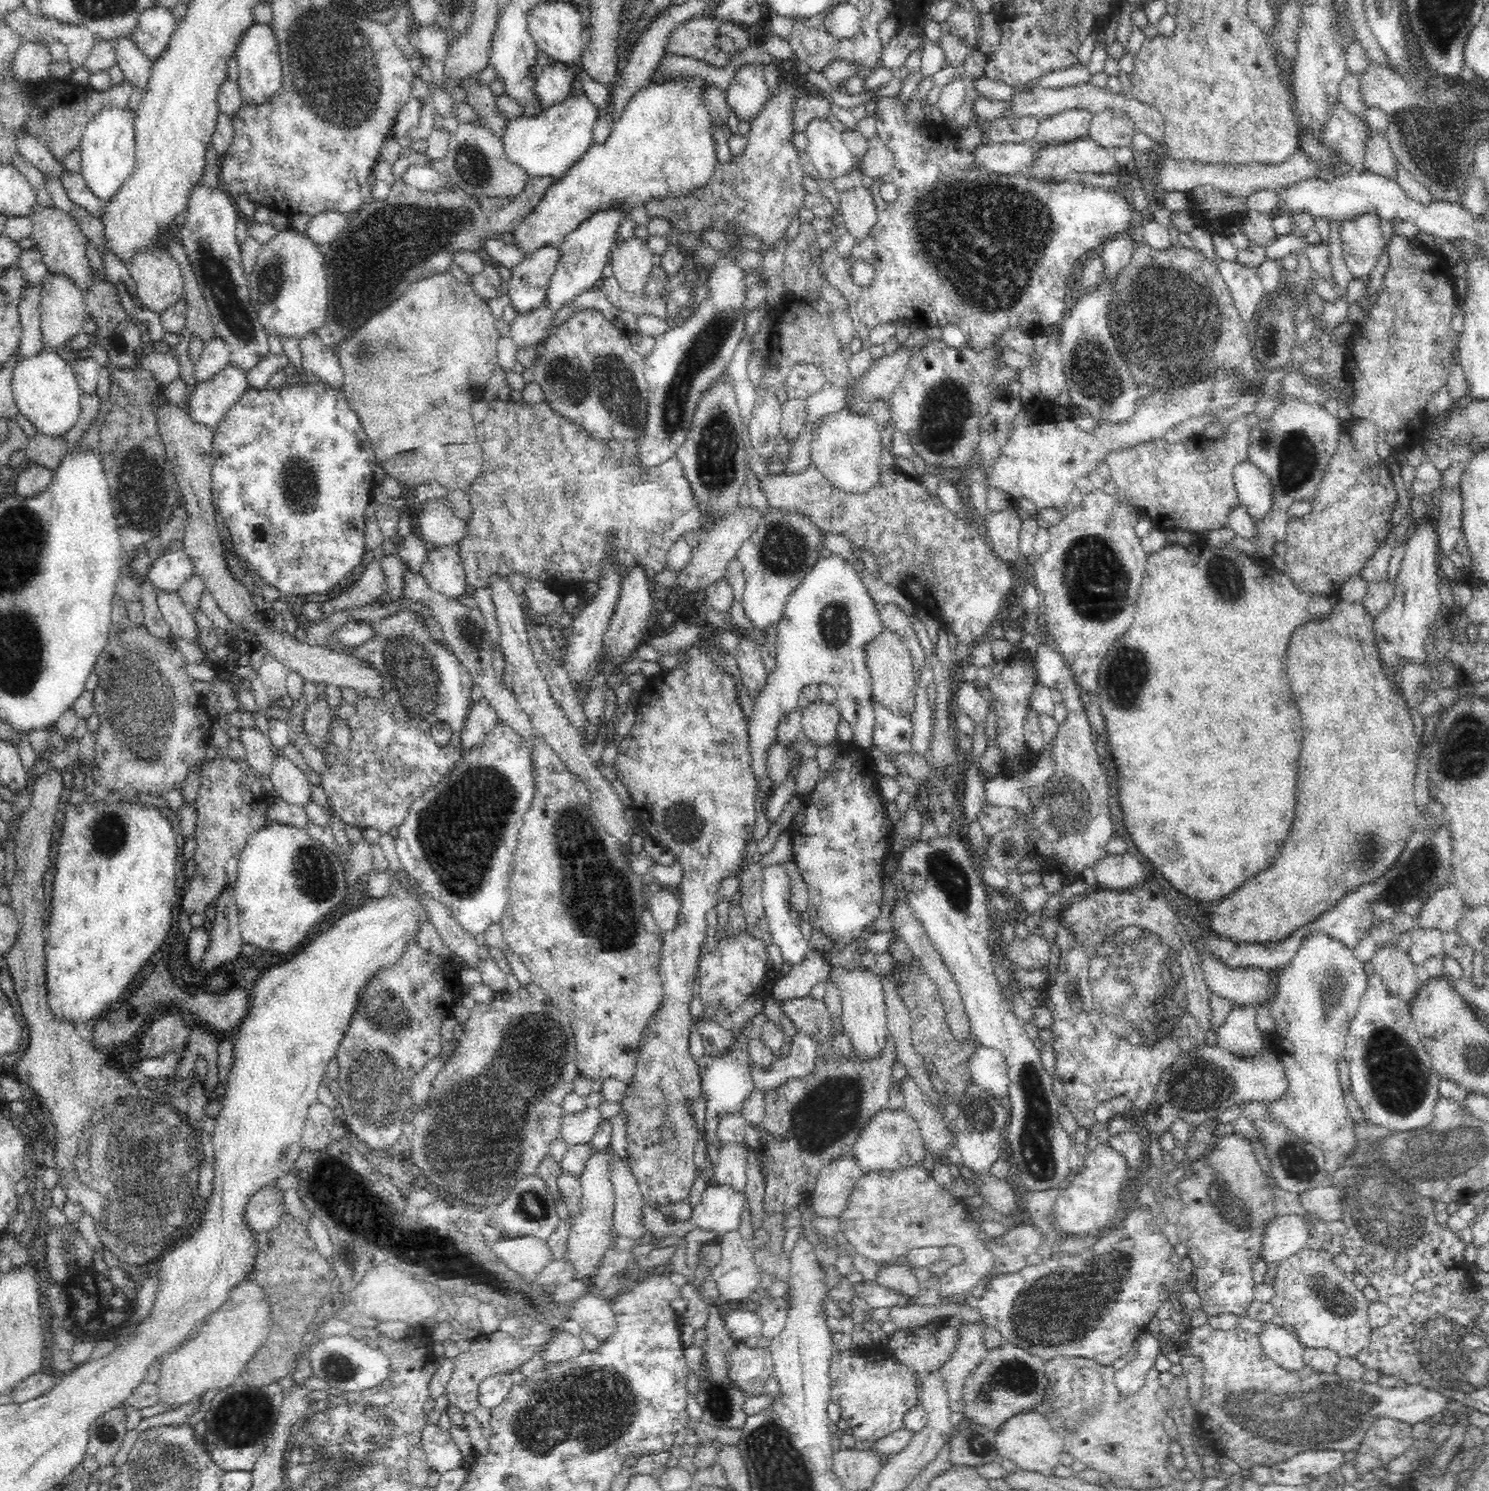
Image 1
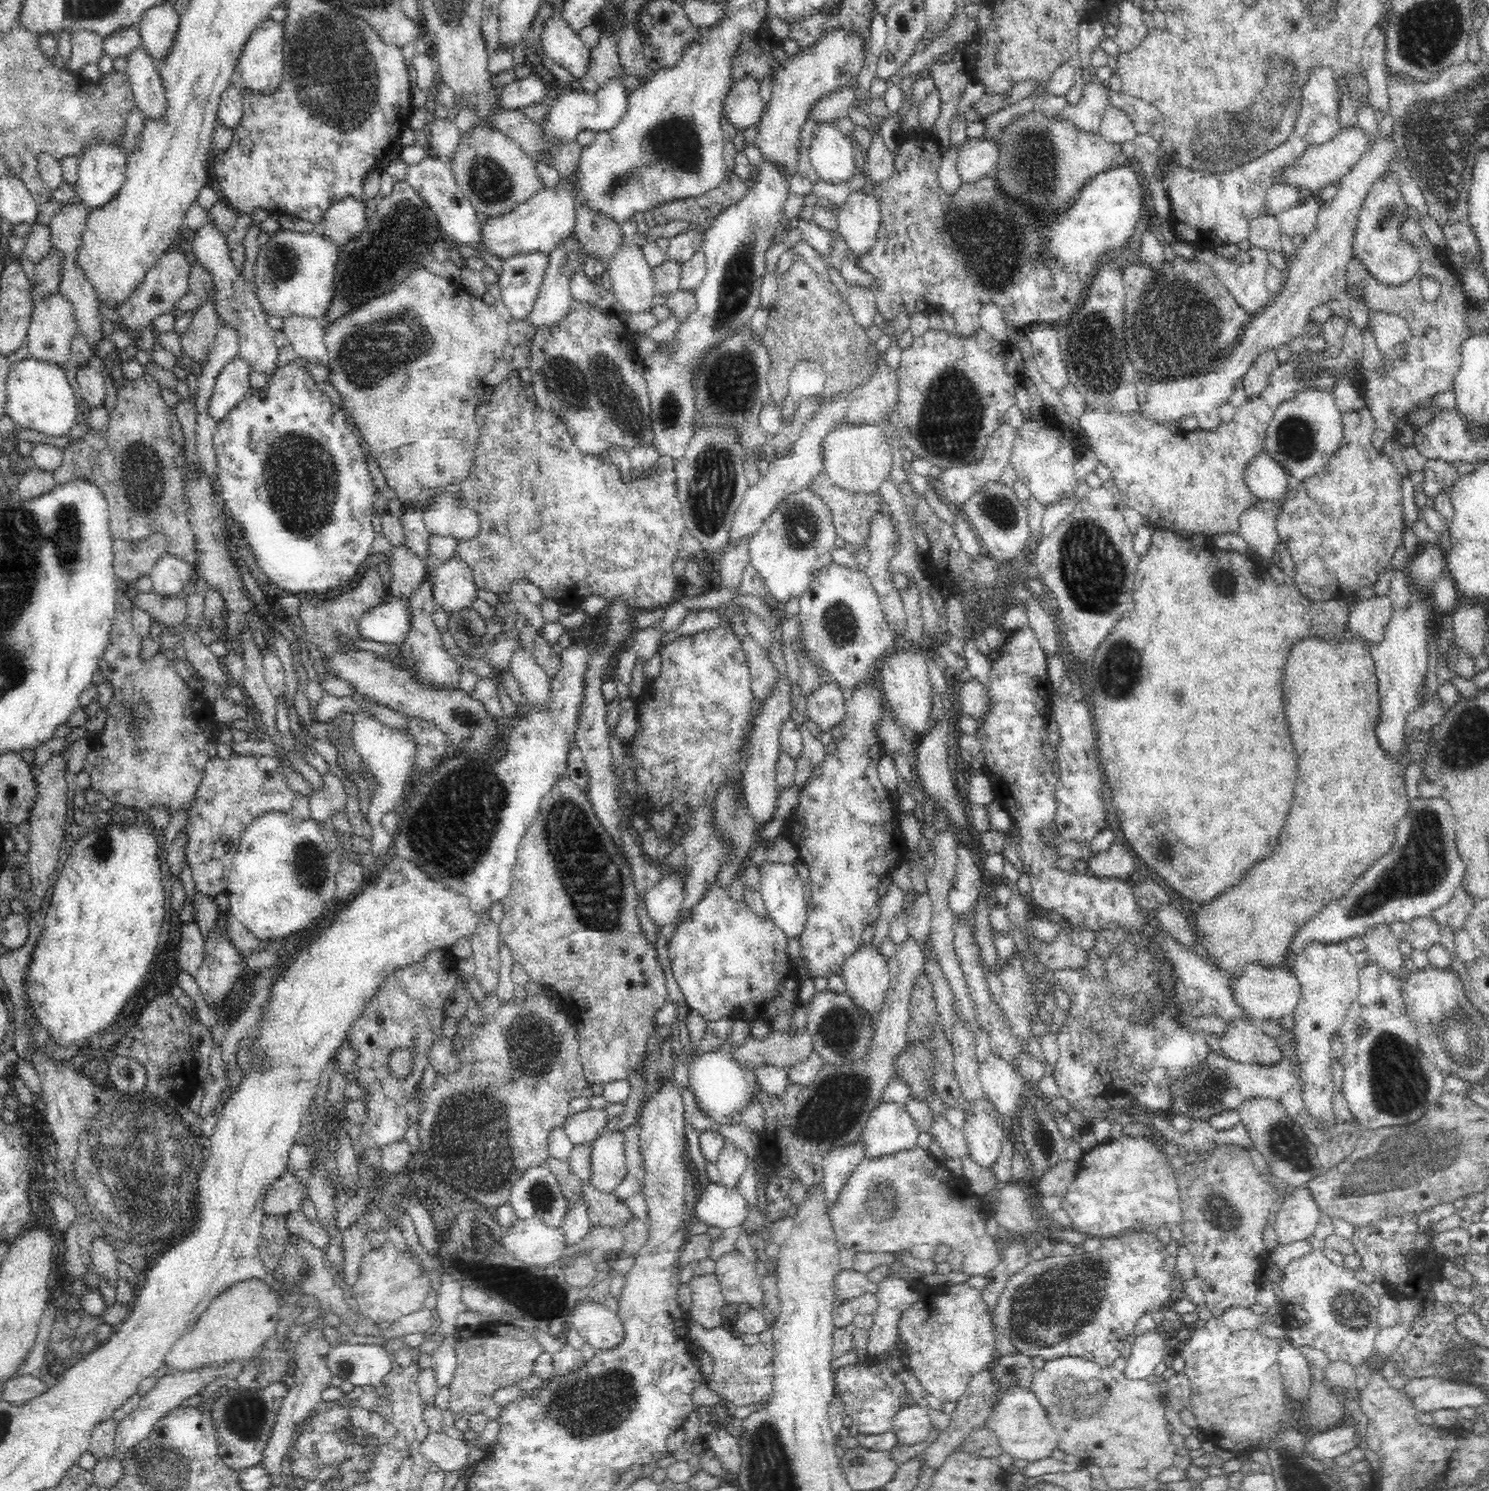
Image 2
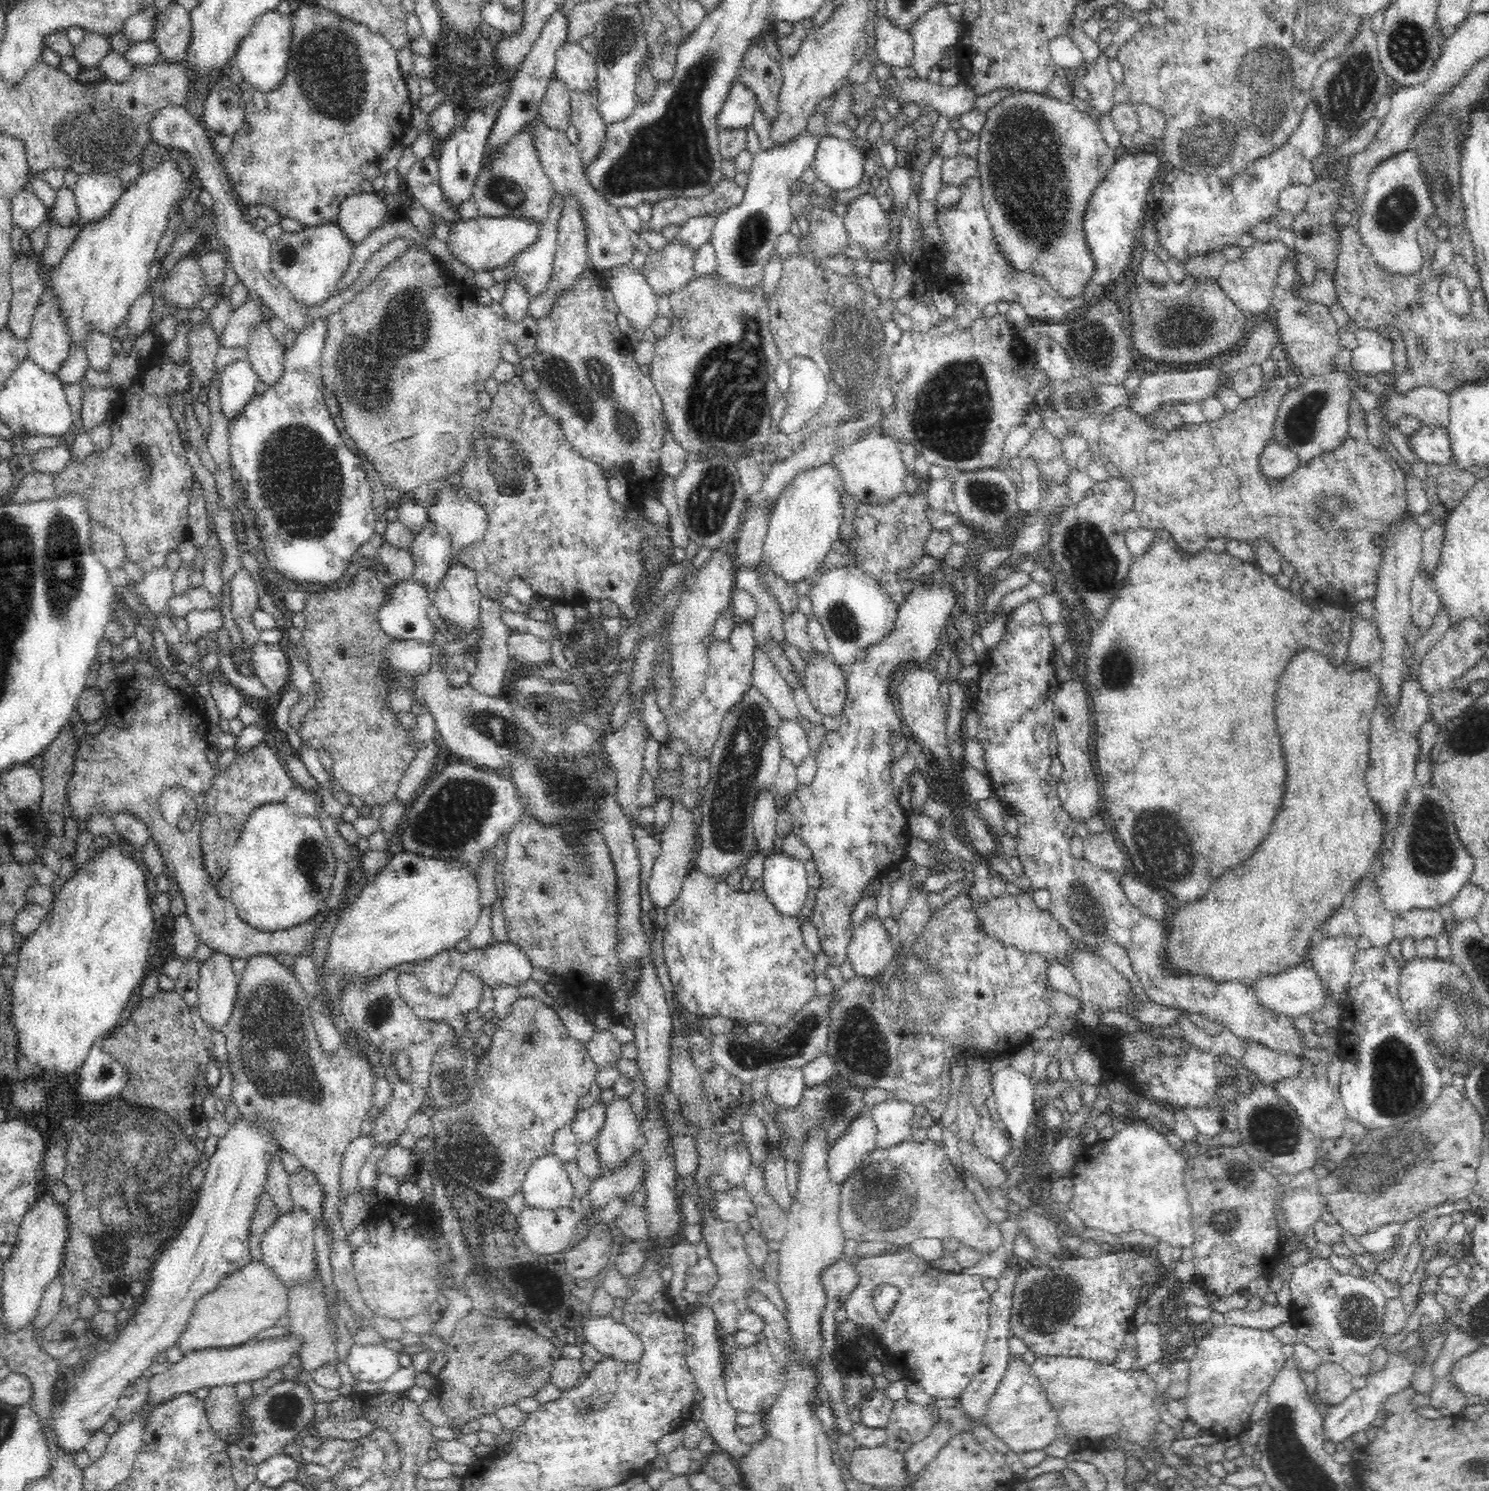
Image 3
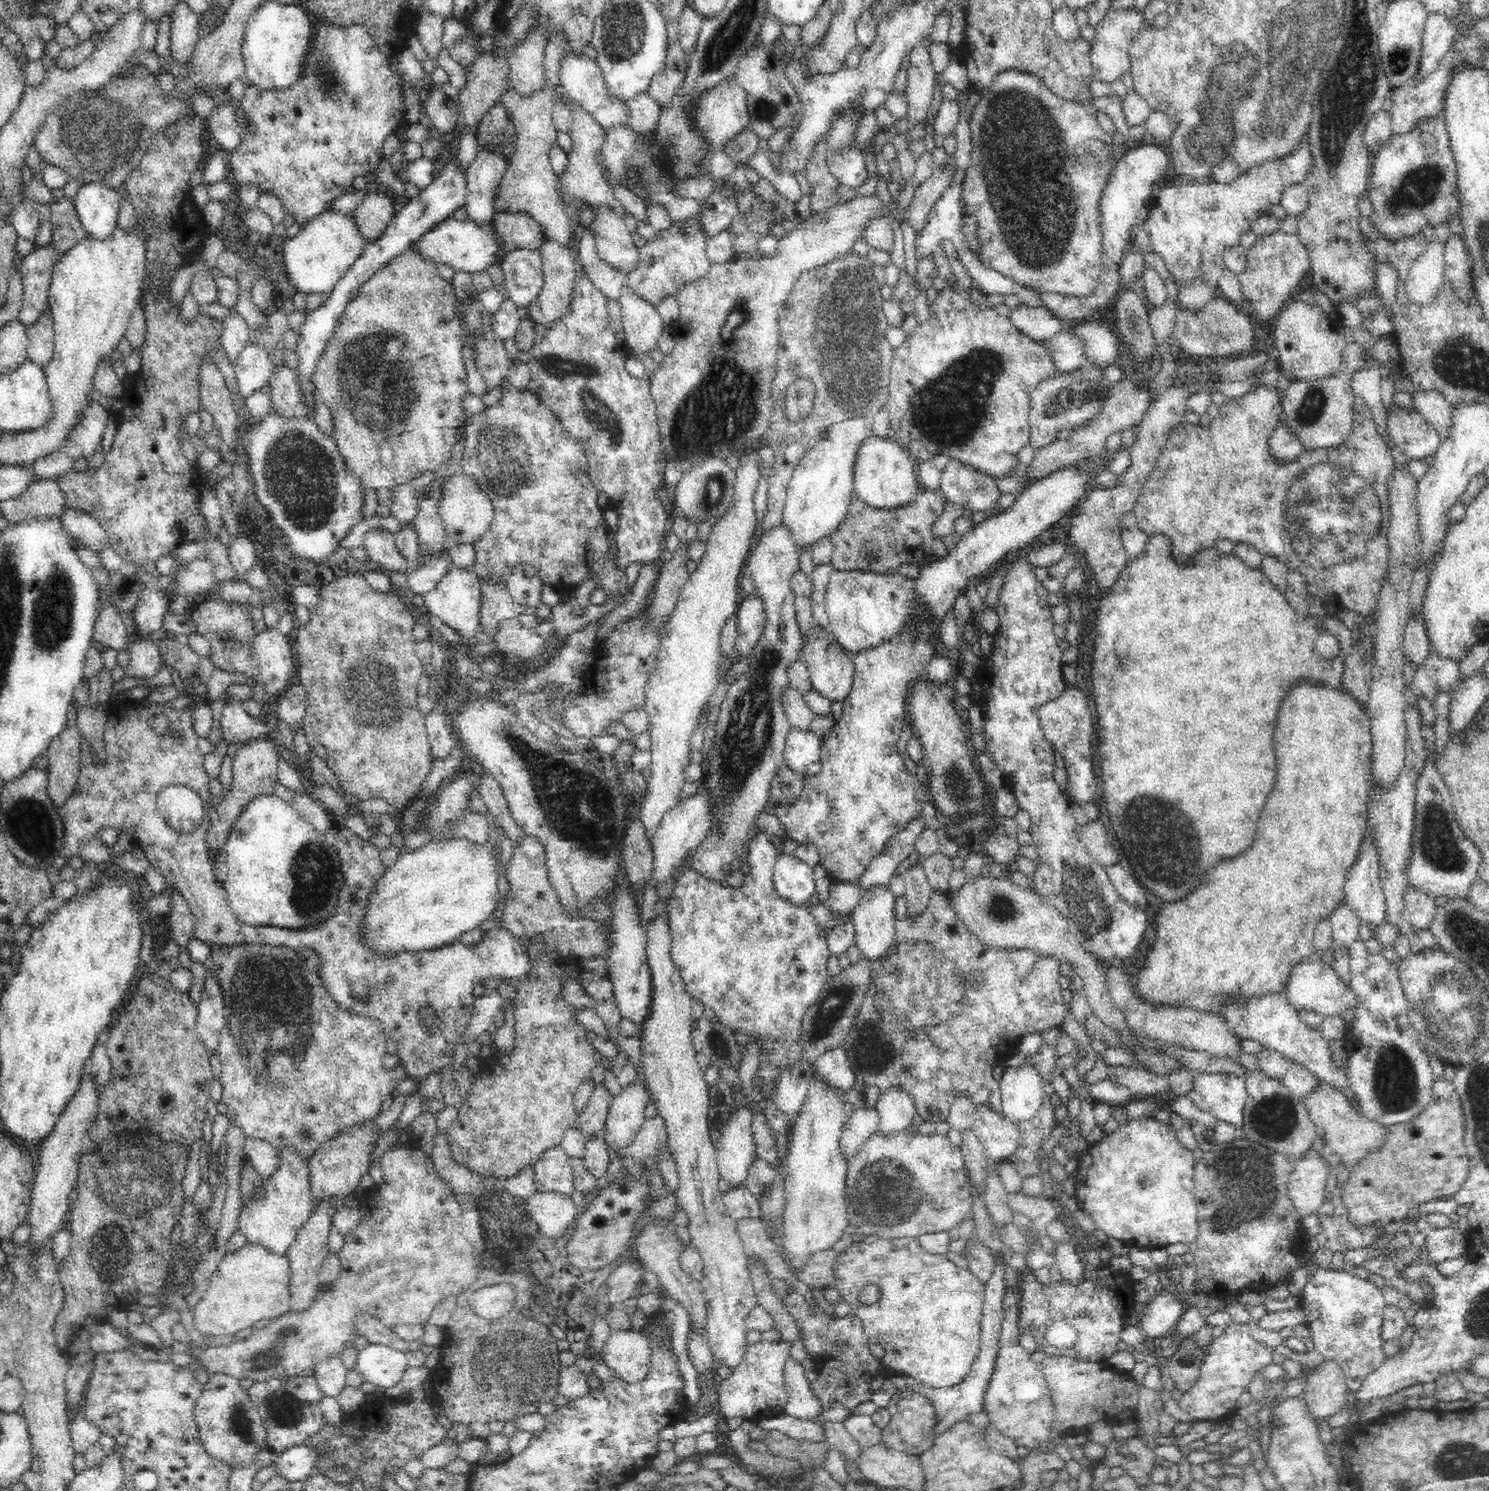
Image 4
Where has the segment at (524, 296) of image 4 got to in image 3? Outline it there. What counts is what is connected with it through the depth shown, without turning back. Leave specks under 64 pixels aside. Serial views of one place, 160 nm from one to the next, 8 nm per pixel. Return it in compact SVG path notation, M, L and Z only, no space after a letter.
M554 193L538 242L509 263L509 269L518 271L524 277L524 285L528 287L528 293L534 297L545 289L553 271L557 228L562 218L562 208L564 208L564 197L560 193Z

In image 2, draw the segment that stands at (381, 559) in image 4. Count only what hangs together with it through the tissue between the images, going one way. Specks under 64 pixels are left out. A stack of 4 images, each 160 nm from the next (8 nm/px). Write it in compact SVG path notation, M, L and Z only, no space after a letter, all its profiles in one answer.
M403 544L390 549L391 584L388 596L406 601L413 596L430 573L428 564L414 553L410 552Z

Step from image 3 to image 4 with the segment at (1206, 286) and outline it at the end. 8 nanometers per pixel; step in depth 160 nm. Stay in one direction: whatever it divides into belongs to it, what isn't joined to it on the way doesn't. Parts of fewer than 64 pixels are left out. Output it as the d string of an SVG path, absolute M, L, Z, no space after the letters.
M1217 294L1211 298L1201 309L1184 309L1180 305L1180 310L1176 314L1174 326L1172 326L1172 336L1174 336L1174 346L1189 354L1190 358L1206 358L1206 356L1228 356L1231 354L1248 354L1258 348L1259 343L1253 329L1253 320L1248 314L1244 314L1240 306L1235 305L1230 299Z

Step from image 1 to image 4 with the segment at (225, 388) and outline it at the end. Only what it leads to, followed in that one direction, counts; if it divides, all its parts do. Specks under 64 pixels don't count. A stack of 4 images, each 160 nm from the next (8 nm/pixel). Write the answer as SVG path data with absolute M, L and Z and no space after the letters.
M248 346L242 350L234 362L234 394L245 400L250 398L256 390L267 386L268 376L271 374L271 353L263 348Z

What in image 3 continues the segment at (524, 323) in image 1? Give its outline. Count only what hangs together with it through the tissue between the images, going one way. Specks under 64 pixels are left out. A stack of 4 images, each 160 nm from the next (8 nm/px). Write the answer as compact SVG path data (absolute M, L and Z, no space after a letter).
M562 195L562 197L564 197L564 208L562 208L562 218L560 218L557 228L556 250L552 265L553 271L545 289L533 297L532 302L530 302L530 315L538 320L546 318L546 316L551 317L558 300L574 288L576 280L580 278L584 270L588 269L586 229L580 212L581 208L579 208L579 204L571 196Z

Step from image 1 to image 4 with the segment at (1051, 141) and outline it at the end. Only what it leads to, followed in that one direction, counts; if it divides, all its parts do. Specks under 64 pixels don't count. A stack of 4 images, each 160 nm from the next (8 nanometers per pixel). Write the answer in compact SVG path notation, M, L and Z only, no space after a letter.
M1111 8L1106 12L1103 20L1095 27L1095 38L1091 45L1092 78L1104 84L1112 84L1124 74L1129 73L1129 58L1127 57L1130 42L1138 36L1139 30L1148 26L1144 22L1142 12L1126 10L1126 12L1114 12Z

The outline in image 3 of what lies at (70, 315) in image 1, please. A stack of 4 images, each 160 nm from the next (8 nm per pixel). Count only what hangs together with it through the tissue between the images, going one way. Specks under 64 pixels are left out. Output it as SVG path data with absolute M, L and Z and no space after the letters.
M47 297L35 308L31 331L25 341L29 348L27 358L46 373L57 374L60 367L66 362L71 345L70 329L62 311Z

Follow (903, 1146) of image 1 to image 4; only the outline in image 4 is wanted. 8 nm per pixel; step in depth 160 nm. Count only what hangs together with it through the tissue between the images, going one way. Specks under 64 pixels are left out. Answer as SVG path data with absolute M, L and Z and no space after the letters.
M900 1089L883 1092L875 1109L879 1112L879 1133L886 1137L908 1132L918 1122L914 1099Z

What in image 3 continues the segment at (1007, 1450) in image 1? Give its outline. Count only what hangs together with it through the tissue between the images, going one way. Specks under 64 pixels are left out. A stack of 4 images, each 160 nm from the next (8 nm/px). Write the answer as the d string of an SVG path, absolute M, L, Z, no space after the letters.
M1013 1356L1008 1364L1006 1373L990 1400L983 1424L1005 1442L1009 1450L1019 1455L1044 1450L1057 1439L1059 1427L1054 1409L1043 1394L1040 1383L1036 1381L1032 1368L1024 1365L1022 1357Z

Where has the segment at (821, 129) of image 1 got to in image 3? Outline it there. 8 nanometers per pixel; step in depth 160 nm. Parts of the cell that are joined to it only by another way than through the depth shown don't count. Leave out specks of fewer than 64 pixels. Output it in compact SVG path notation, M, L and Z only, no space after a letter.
M825 136L818 141L812 168L834 192L846 191L861 184L864 154L848 139Z

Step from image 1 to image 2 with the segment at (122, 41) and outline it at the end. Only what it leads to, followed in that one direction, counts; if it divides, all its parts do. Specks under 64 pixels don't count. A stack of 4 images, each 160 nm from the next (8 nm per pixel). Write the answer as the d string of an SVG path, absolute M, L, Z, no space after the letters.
M143 48L132 50L127 57L125 73L128 75L136 106L145 117L161 115L165 110L163 86L157 69L157 60Z

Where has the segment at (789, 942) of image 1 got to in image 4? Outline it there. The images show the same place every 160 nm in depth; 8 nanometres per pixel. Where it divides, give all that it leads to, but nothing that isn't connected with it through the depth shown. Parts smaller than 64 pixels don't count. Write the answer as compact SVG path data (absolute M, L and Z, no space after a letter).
M780 851L773 872L778 897L793 906L808 904L815 891L814 870L795 856Z

